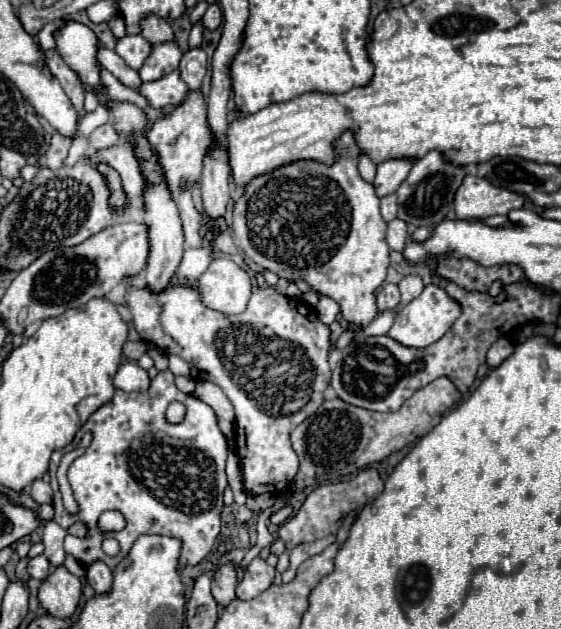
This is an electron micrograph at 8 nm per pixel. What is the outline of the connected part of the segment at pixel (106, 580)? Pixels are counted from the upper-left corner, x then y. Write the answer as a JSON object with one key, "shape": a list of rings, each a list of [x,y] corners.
{"shape":[[[94,562],[86,568],[86,580],[96,594],[108,594],[112,588],[112,570],[104,562]]]}

